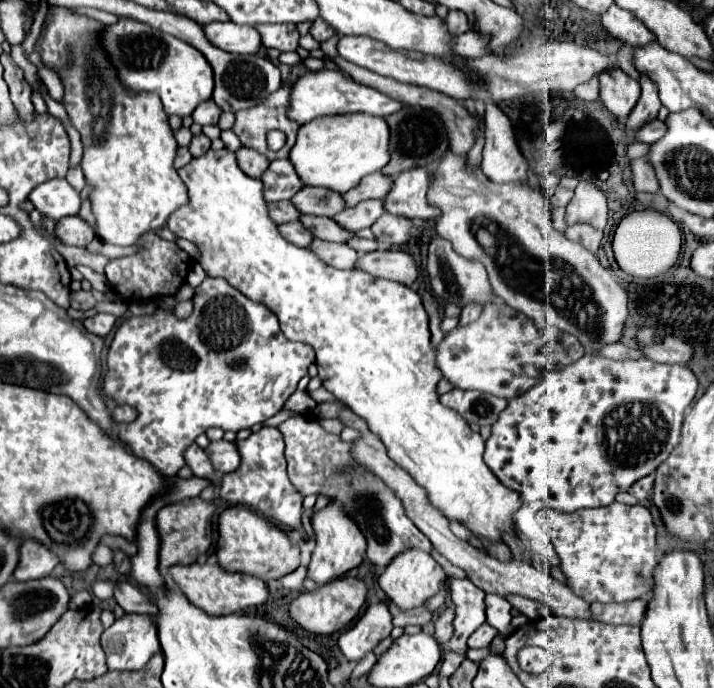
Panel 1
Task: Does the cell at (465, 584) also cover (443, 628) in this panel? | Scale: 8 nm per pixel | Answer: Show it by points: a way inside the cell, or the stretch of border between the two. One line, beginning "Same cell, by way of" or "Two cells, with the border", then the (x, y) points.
Two cells, with the border (442, 644), (448, 643), (453, 638), (454, 635), (453, 621), (455, 616), (455, 610), (454, 605), (450, 603)

